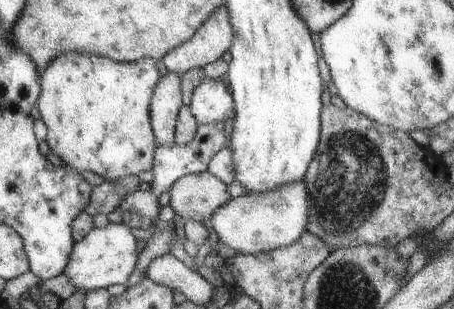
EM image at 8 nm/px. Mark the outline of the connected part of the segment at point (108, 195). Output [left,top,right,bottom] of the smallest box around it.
[84,174,140,216]

